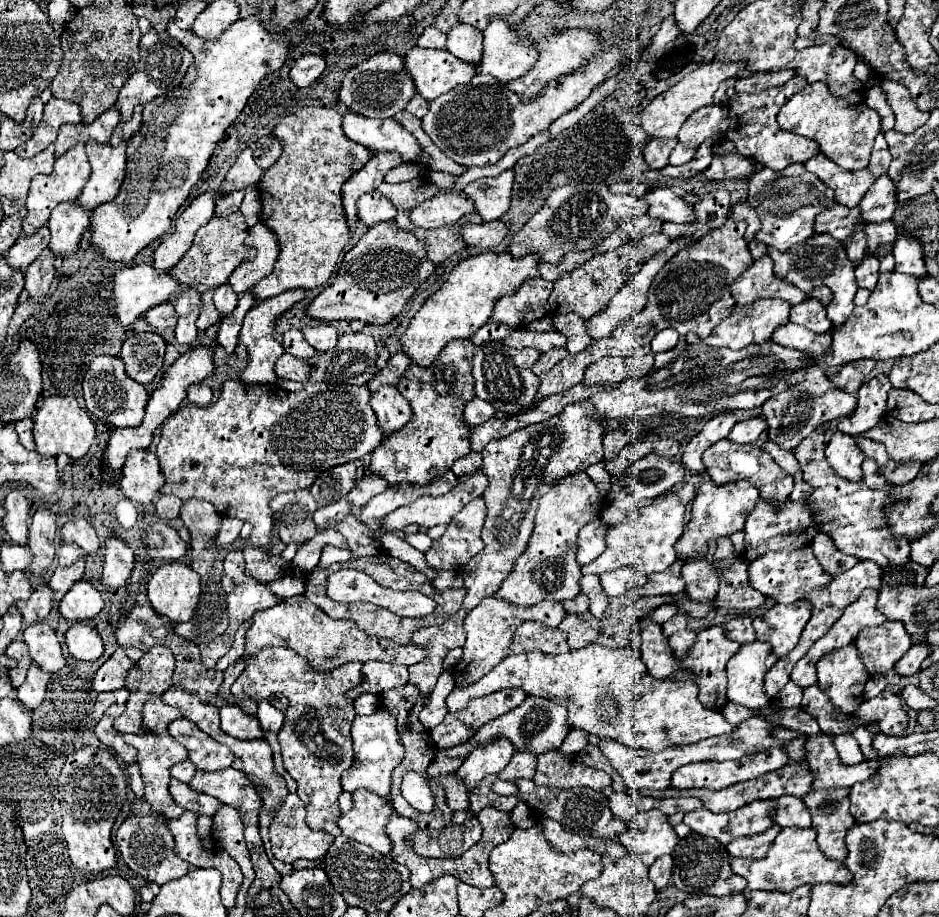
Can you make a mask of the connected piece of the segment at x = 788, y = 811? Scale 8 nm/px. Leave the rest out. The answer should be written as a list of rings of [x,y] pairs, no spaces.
[[[778,798],[776,802],[780,802],[780,806],[772,812],[772,818],[778,826],[798,826],[798,828],[810,828],[810,812],[804,806],[804,802],[800,798]]]

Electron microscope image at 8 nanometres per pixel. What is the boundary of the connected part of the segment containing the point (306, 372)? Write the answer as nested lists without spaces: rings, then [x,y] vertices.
[[[282,354],[282,358],[276,362],[276,376],[296,382],[306,382],[310,378],[310,364],[292,354]]]

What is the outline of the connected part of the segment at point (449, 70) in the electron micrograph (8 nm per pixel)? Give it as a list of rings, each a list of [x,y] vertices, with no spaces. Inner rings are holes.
[[[414,46],[406,52],[404,72],[410,74],[416,92],[432,102],[454,86],[470,82],[476,74],[476,66],[460,62],[448,50],[426,50]]]

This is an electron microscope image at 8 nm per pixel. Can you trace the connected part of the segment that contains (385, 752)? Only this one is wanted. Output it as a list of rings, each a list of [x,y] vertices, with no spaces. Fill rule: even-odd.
[[[378,708],[370,716],[356,716],[352,722],[352,740],[356,758],[348,772],[342,774],[342,788],[348,792],[364,788],[378,796],[388,796],[392,770],[402,762],[402,744],[396,732],[396,716],[386,708]]]

